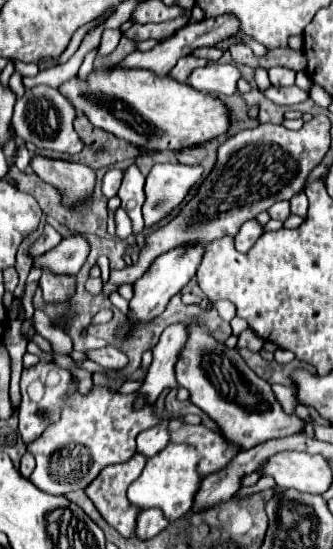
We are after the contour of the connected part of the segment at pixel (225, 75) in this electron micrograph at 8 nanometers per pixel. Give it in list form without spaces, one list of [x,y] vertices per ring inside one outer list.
[[[209,64],[205,68],[195,68],[187,84],[207,94],[235,94],[239,76],[235,64]]]

